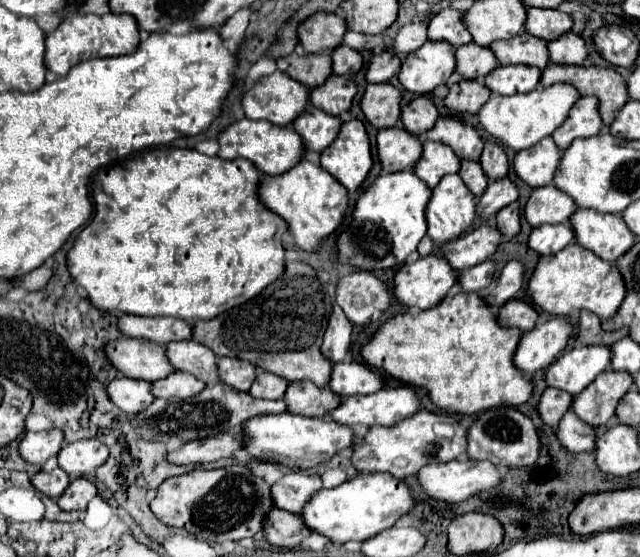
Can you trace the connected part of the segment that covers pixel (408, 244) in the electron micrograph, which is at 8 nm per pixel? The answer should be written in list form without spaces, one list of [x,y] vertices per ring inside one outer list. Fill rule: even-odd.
[[[412,169],[398,173],[382,173],[356,199],[352,221],[336,237],[336,263],[352,265],[362,271],[388,269],[406,261],[416,245],[426,235],[424,209],[430,199],[430,189]]]

